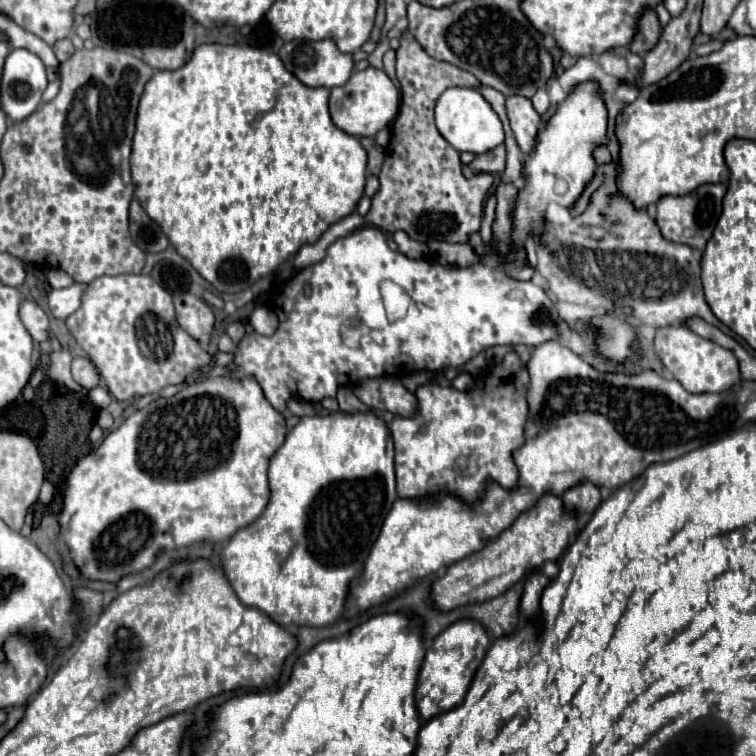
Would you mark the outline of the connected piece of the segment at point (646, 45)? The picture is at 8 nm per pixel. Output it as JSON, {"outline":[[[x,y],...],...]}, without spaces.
{"outline":[[[646,7],[640,15],[636,35],[630,43],[630,51],[638,53],[638,55],[648,53],[656,45],[658,37],[660,37],[660,23],[658,23],[658,17],[656,17],[656,11],[652,7]]]}

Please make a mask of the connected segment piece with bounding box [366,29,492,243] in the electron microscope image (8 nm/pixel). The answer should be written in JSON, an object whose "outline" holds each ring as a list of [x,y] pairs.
{"outline":[[[402,29],[400,35],[400,47],[396,51],[396,77],[402,87],[402,105],[396,121],[392,123],[386,161],[378,175],[380,191],[372,197],[366,223],[388,233],[404,231],[410,239],[422,243],[468,243],[470,235],[480,231],[484,197],[492,187],[492,177],[488,173],[476,173],[472,179],[462,175],[462,163],[456,149],[434,125],[434,107],[444,89],[478,89],[480,81],[452,63],[432,59],[420,43],[416,43],[416,37],[408,29]]]}

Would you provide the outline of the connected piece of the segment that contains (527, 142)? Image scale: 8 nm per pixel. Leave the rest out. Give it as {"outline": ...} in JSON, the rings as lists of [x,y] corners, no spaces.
{"outline":[[[520,95],[506,97],[506,113],[510,119],[510,127],[514,131],[516,143],[520,145],[522,153],[528,155],[534,147],[536,133],[542,127],[542,117],[536,113],[530,99],[520,97]]]}

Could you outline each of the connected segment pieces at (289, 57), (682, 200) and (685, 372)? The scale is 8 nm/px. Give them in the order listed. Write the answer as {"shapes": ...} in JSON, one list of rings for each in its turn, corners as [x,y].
{"shapes":[[[[296,39],[296,41],[288,41],[288,43],[284,43],[284,47],[280,49],[278,55],[280,55],[284,67],[292,75],[296,75],[298,81],[302,81],[308,87],[326,87],[326,89],[340,87],[348,81],[348,77],[352,73],[352,67],[354,67],[352,55],[340,53],[332,39],[322,39],[322,41],[298,41]]],[[[706,183],[696,187],[696,191],[684,195],[684,197],[674,197],[674,195],[666,195],[658,201],[658,213],[656,213],[656,223],[662,231],[662,235],[668,241],[674,243],[684,243],[690,245],[694,249],[704,249],[706,241],[712,237],[712,231],[716,227],[716,221],[722,213],[722,199],[728,191],[728,183]]],[[[670,325],[656,331],[654,337],[654,351],[662,359],[664,369],[682,383],[682,387],[690,393],[718,393],[724,389],[730,389],[734,383],[740,381],[738,373],[738,361],[732,351],[702,339],[700,335],[692,333],[684,325]]]]}

